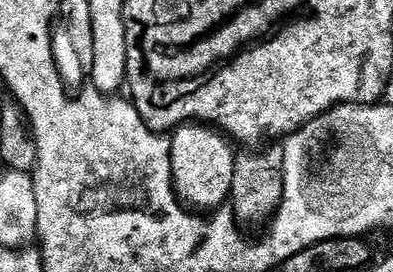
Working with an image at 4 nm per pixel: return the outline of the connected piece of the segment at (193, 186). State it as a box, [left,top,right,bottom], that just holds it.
[171,122,236,212]

